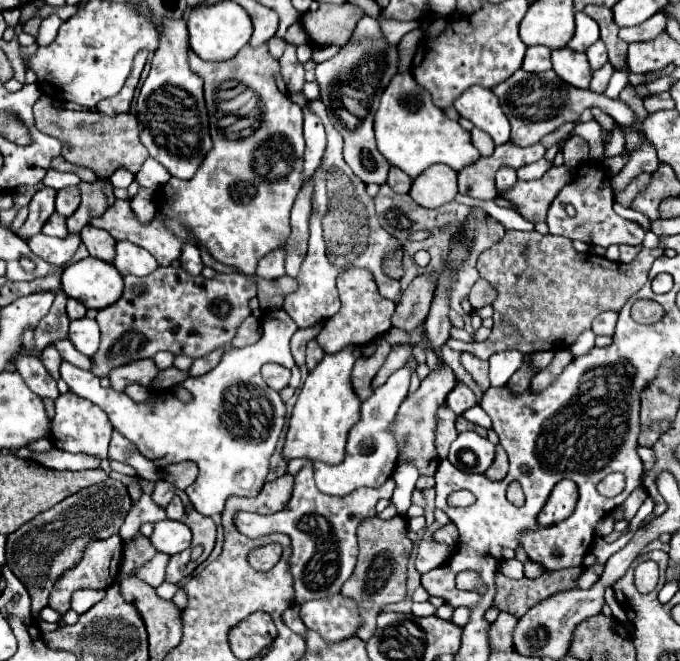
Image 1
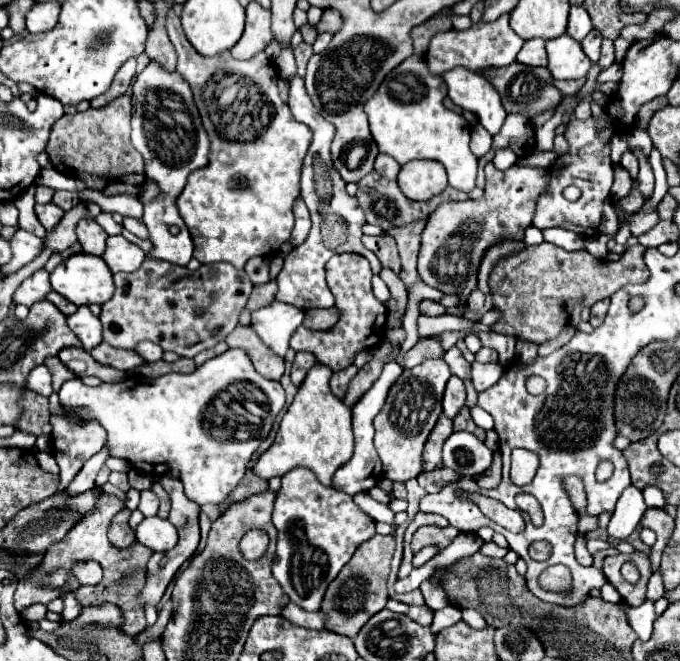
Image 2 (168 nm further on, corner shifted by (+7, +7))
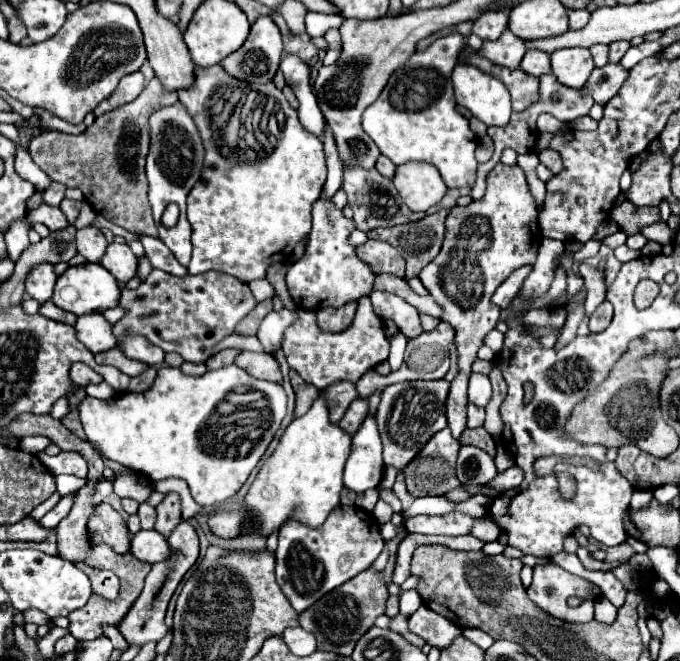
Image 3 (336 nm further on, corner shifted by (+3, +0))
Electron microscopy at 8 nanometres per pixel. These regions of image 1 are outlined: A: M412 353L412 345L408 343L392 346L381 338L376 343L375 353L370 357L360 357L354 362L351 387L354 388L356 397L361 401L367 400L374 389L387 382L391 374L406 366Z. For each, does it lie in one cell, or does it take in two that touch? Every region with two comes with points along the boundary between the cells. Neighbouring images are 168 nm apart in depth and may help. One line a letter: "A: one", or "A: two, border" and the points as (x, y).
A: two, border (392, 346), (372, 378), (371, 386), (373, 389)

